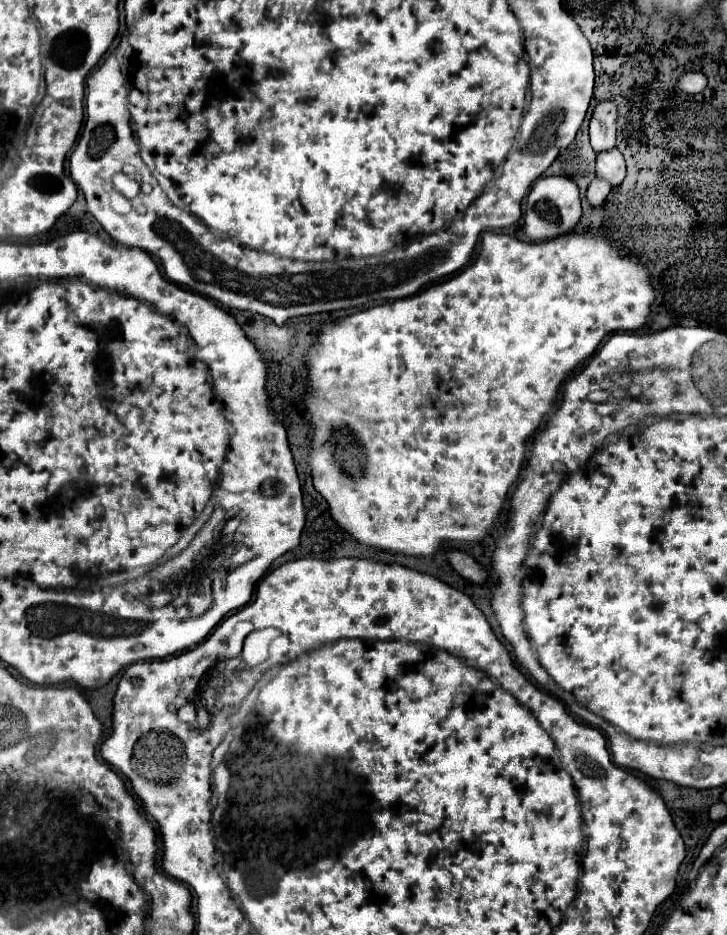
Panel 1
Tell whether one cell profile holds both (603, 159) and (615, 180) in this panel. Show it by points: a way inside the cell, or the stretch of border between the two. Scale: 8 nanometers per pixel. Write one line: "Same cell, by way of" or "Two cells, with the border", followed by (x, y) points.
Same cell, by way of (612, 168)

